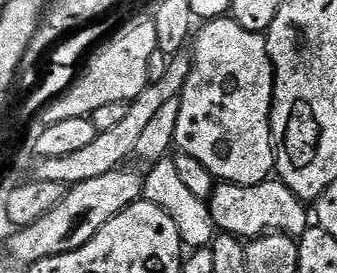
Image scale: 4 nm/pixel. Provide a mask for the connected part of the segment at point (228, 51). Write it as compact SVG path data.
M230 17L207 20L201 27L204 28L202 28L201 31L199 28L199 30L195 32L194 42L190 47L192 68L190 69L190 77L186 81L186 85L182 89L179 98L180 108L178 109L178 129L176 130L175 146L177 148L180 147L179 150L183 152L183 154L198 160L198 162L212 174L213 180L221 183L237 183L243 187L246 185L265 183L276 169L276 146L272 143L272 94L274 93L276 74L272 68L272 58L268 52L268 40L259 31L242 29L242 25L238 25L238 21L234 21Z

